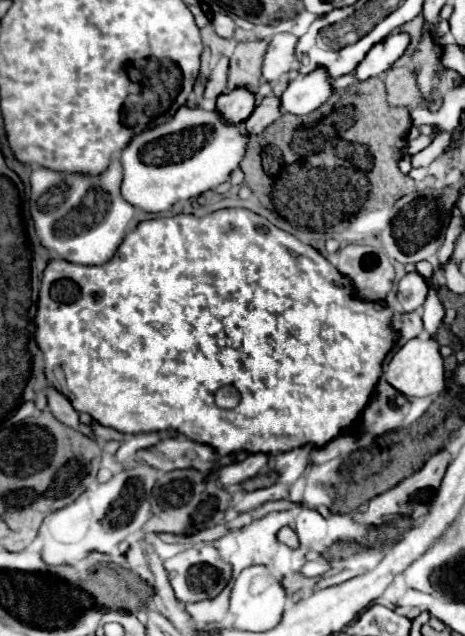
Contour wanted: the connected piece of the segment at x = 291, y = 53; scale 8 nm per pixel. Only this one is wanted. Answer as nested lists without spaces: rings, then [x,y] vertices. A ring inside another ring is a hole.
[[[278,33],[272,37],[262,67],[262,77],[266,81],[274,83],[286,77],[286,73],[296,65],[296,43],[298,37],[292,33]]]

